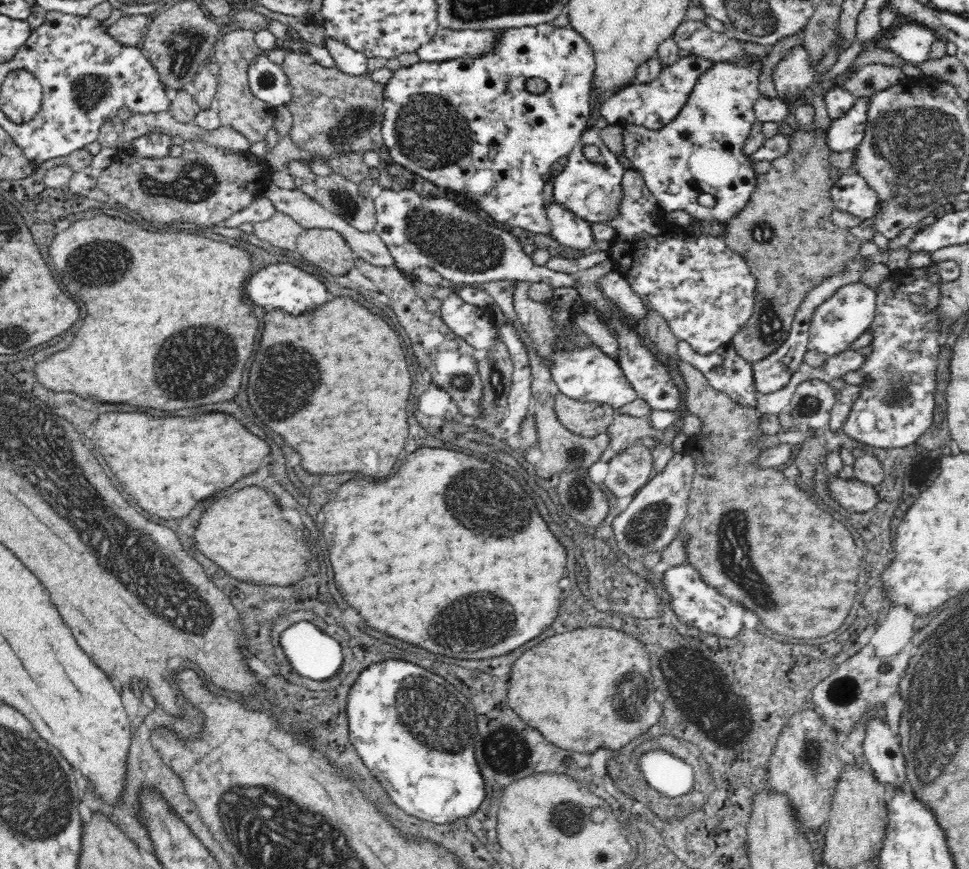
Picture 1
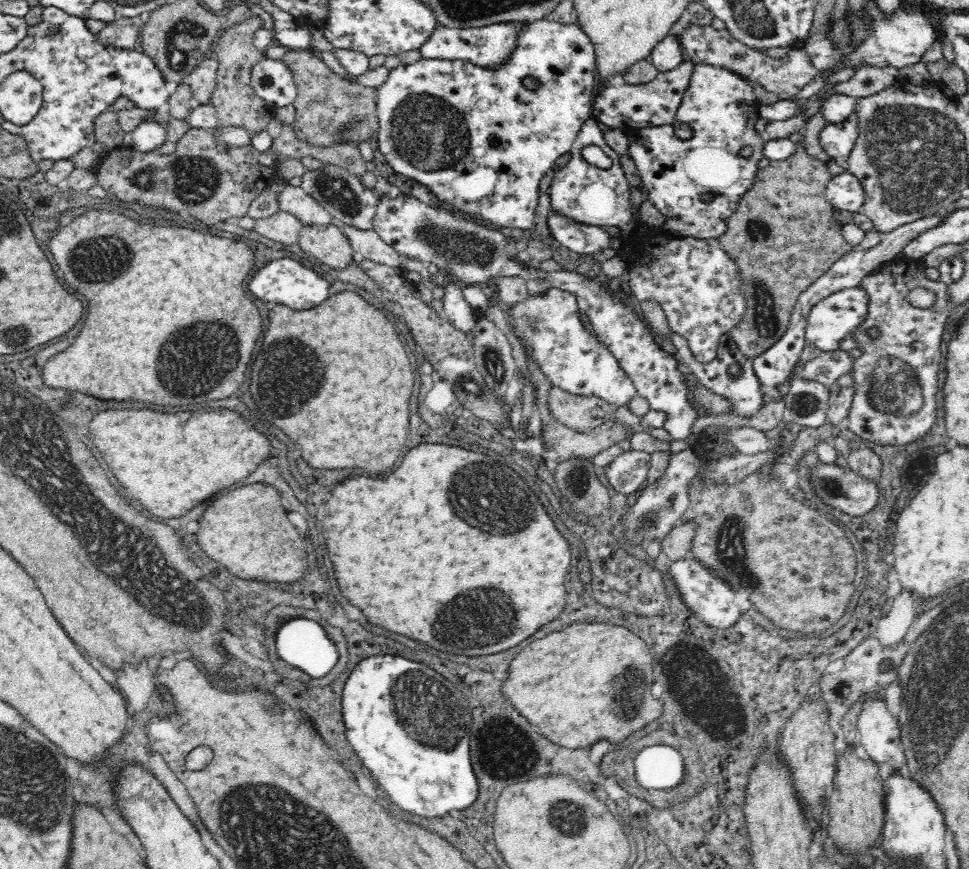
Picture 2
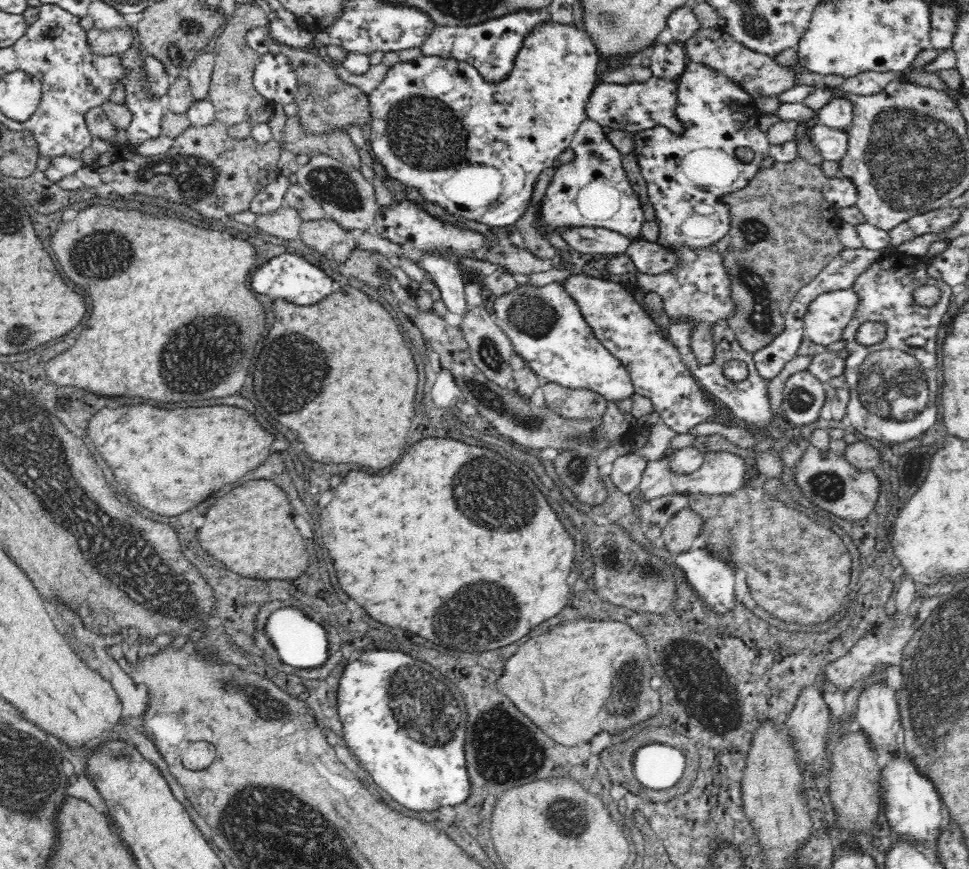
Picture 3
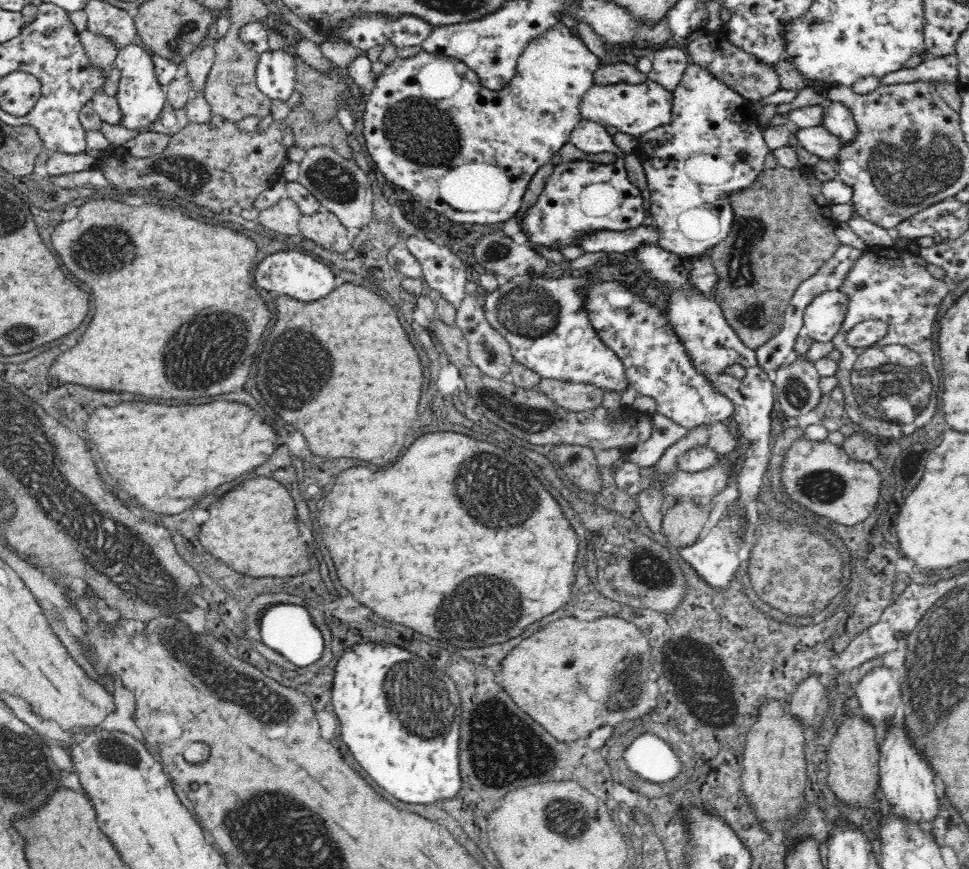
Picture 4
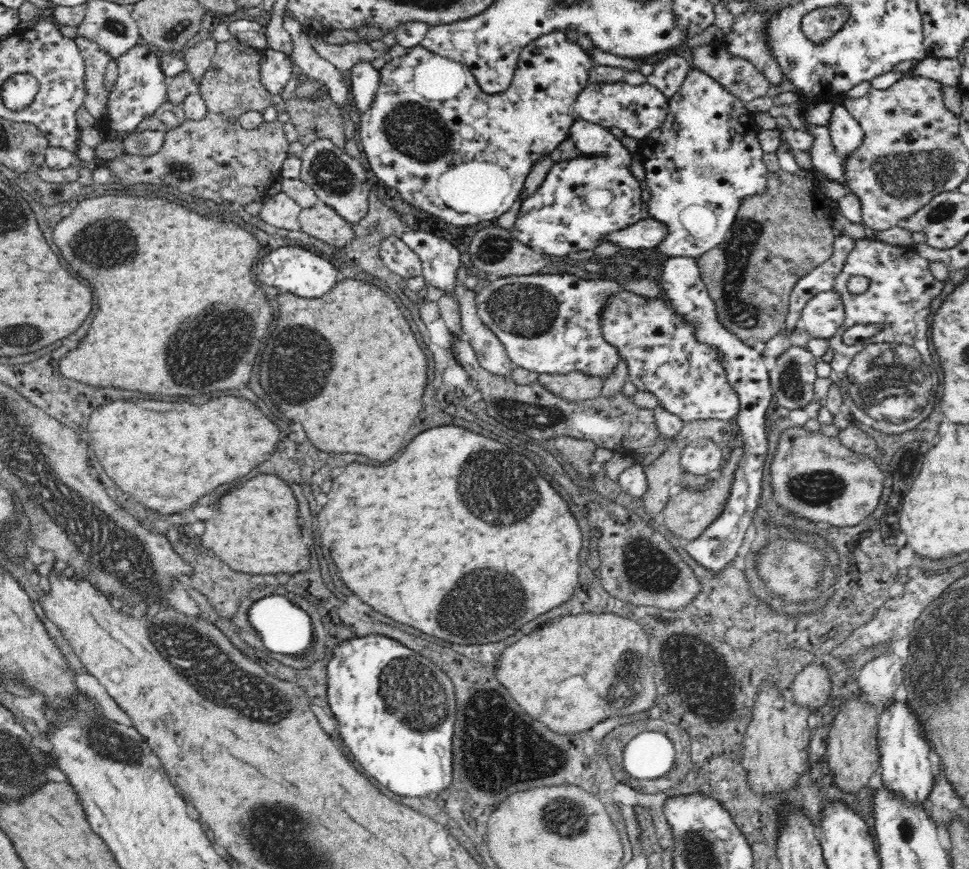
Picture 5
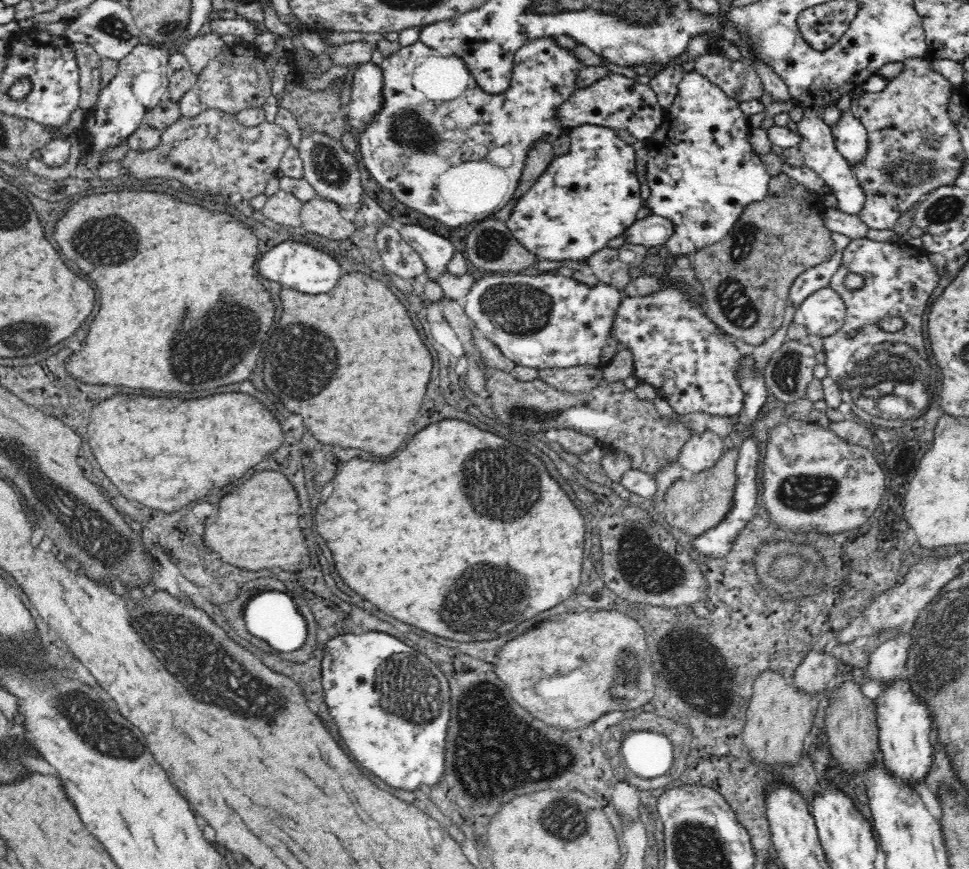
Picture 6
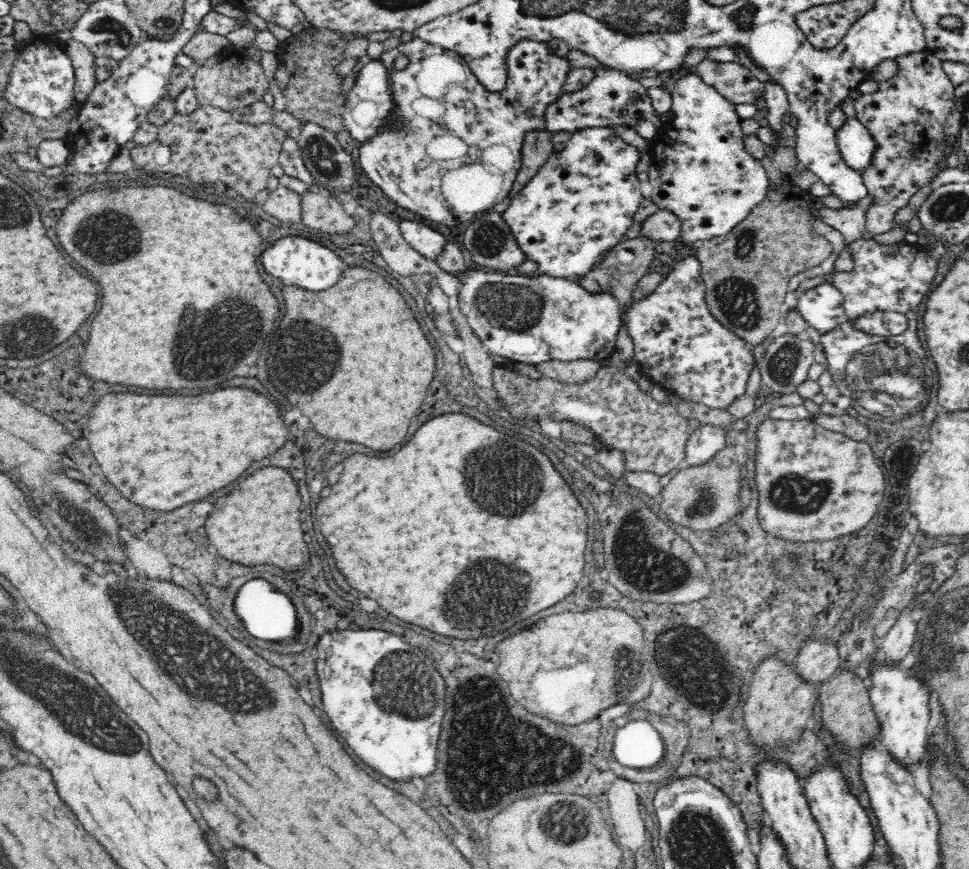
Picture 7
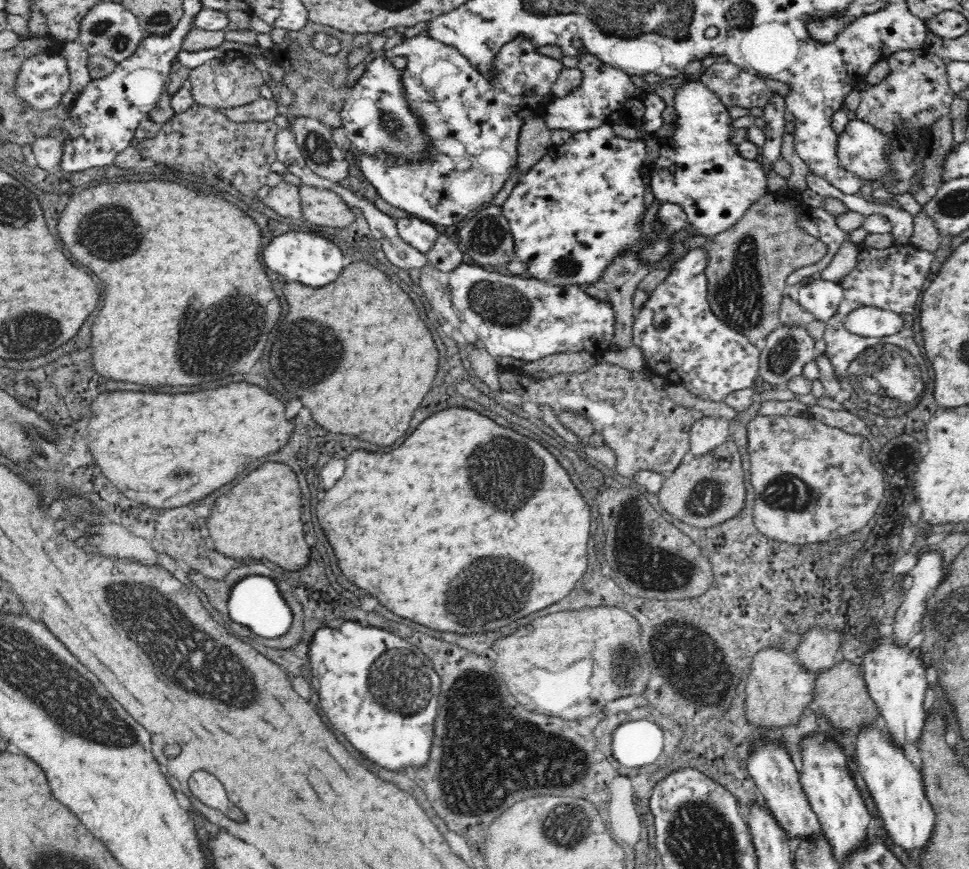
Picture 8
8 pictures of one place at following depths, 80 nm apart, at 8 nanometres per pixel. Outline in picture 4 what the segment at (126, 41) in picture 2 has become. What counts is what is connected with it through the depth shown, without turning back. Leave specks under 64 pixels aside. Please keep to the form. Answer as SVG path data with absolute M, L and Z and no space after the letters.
M88 29L79 32L79 35L85 53L92 61L92 65L109 70L115 63L115 58L120 50L117 42Z

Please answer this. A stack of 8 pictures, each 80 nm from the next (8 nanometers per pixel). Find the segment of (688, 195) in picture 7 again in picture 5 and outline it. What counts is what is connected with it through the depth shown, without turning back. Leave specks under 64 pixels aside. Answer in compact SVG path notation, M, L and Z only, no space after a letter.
M695 67L688 69L687 75L680 85L680 88L678 88L676 94L672 95L672 98L669 98L669 111L664 124L652 130L648 136L639 139L639 144L635 153L645 168L645 183L650 189L648 212L653 219L666 225L667 234L664 237L664 240L656 246L657 250L672 257L698 258L701 254L716 248L725 240L729 234L729 230L736 220L740 200L754 194L760 194L760 191L763 191L764 186L766 186L766 174L768 171L762 161L762 156L764 156L765 152L759 141L759 131L760 128L758 124L756 124L754 113L748 111L744 106L744 102L742 102L735 94L728 92L722 84L716 82L715 78L708 76L708 74L702 72L700 69L696 69Z

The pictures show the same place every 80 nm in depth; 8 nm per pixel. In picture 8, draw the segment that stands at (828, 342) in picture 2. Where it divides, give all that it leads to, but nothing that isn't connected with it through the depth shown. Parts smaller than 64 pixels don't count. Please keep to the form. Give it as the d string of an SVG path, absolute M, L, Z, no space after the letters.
M816 280L799 292L797 304L804 308L807 318L822 321L826 326L844 300L843 289L837 283Z

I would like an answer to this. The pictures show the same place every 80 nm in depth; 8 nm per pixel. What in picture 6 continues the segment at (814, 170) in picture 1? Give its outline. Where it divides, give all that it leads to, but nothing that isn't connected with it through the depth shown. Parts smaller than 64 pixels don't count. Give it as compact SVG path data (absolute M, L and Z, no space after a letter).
M786 173L771 176L766 196L764 196L764 198L760 201L750 202L748 206L744 206L744 210L742 210L742 214L740 214L740 218L731 232L728 232L722 240L719 240L713 245L701 248L697 253L694 253L691 256L693 260L692 265L696 270L696 277L698 277L698 281L700 281L704 288L704 297L706 297L704 308L705 314L709 319L712 319L712 322L716 324L716 327L718 327L728 337L733 338L734 340L743 340L755 347L764 343L765 340L772 338L782 326L784 311L789 304L789 289L792 287L794 280L796 280L800 274L806 272L806 270L811 270L814 266L822 264L822 262L828 262L828 260L830 260L833 256L835 251L835 242L831 240L831 230L822 220L823 206L813 207L813 203L817 203L816 196L818 196L816 191L810 190L807 186L800 184L795 178L788 176Z

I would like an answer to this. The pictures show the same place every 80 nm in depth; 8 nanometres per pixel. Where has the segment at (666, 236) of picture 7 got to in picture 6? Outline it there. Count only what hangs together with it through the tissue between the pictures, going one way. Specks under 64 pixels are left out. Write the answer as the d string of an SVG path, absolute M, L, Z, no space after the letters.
M651 213L634 221L620 235L625 238L626 243L656 249L672 236L672 232L674 223L670 219Z

